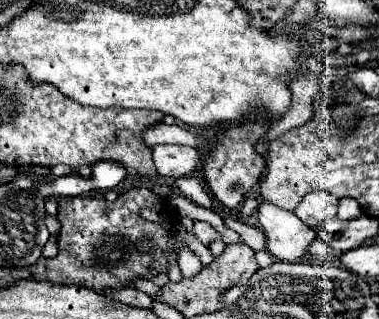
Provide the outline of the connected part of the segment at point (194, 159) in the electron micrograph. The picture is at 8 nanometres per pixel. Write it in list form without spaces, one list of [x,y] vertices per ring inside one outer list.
[[[155,145],[153,165],[163,177],[183,177],[199,167],[203,155],[187,145]]]

